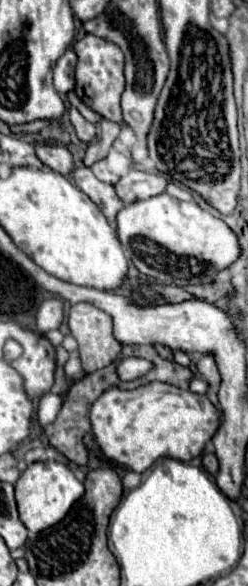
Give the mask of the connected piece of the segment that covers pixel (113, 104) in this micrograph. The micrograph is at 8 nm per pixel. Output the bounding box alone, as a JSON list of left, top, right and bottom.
[73,35,125,123]

